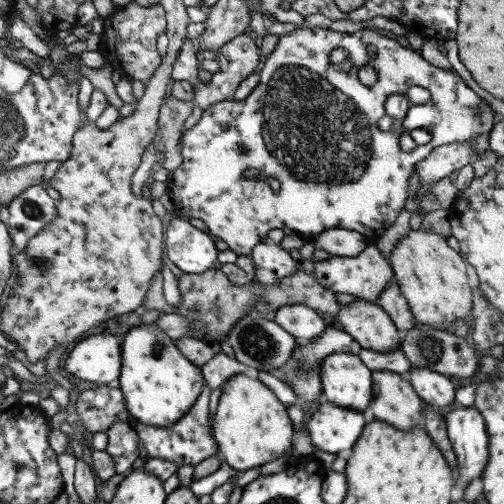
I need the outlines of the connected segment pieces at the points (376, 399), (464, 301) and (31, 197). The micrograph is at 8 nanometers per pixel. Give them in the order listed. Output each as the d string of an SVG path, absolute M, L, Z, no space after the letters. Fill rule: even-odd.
M371 370L373 396L369 400L369 408L374 420L385 422L397 430L411 430L420 426L423 419L422 403L417 393L410 386L405 376L387 370Z
M409 228L405 235L405 238L396 243L387 260L414 320L422 327L440 330L461 318L463 322L469 323L471 287L465 275L463 257L447 246L447 238L438 234L427 234L420 229Z
M34 185L25 188L7 204L3 218L14 250L25 251L27 242L53 222L55 202L43 188Z

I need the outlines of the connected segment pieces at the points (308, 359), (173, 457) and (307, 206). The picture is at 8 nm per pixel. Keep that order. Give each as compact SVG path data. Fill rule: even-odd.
M325 327L323 332L315 338L308 340L298 340L295 347L291 349L289 357L285 359L285 363L279 367L279 370L285 375L285 385L293 390L297 397L303 396L305 404L321 404L325 401L321 389L321 380L319 378L318 363L333 354L333 352L349 352L353 355L359 353L361 346L349 336L345 331L335 329L334 327Z
M203 387L201 393L195 399L195 403L185 415L179 417L175 423L168 427L146 425L137 420L131 422L140 441L142 458L162 458L179 466L195 466L203 462L206 457L213 456L218 451L215 439L211 436L212 419L209 418L209 394L211 390Z
M318 27L294 29L279 36L271 53L262 59L257 72L259 82L243 100L219 101L203 110L193 127L186 132L182 130L179 140L181 164L169 172L166 180L174 212L185 220L201 220L209 234L222 240L236 256L249 255L257 244L266 240L267 232L275 228L289 228L305 240L331 228L343 228L358 232L365 238L376 239L404 210L405 198L409 196L409 177L413 176L417 162L433 148L470 142L475 155L488 149L487 137L493 126L494 113L485 100L479 98L455 70L437 68L425 61L419 52L370 29L362 29L358 33L341 33ZM366 44L375 47L373 59L365 52ZM334 47L347 52L346 60L352 63L347 72L339 72L339 66L330 61L329 55ZM365 64L371 66L377 76L370 86L364 86L357 79L357 70ZM411 86L428 90L428 103L438 109L438 120L432 130L432 139L427 144L416 146L411 152L403 152L397 138L390 132L379 130L376 125L380 118L386 116L384 104L387 96L405 96ZM249 168L257 170L254 181L241 178L241 172ZM269 178L281 185L277 192L269 188Z

